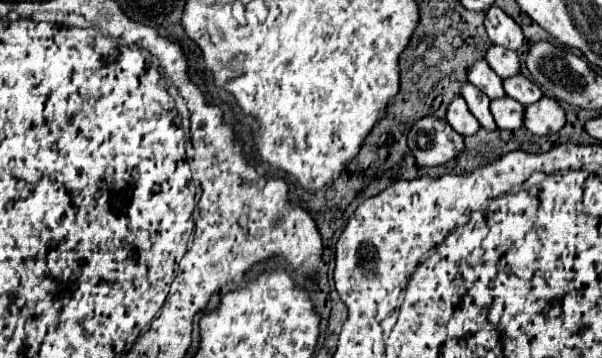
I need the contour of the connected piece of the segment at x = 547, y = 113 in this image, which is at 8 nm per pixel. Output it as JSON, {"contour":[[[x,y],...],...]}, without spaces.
{"contour":[[[542,96],[538,102],[524,108],[524,126],[536,136],[556,134],[566,122],[564,110],[554,98]]]}

